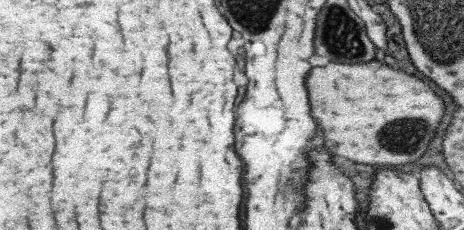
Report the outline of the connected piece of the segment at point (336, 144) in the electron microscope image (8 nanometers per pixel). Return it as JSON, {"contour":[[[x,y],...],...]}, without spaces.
{"contour":[[[386,61],[347,65],[329,63],[307,76],[311,114],[324,130],[332,154],[358,164],[402,166],[414,164],[428,152],[448,106],[424,80],[386,66]]]}

